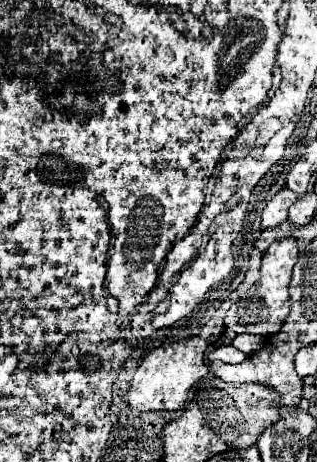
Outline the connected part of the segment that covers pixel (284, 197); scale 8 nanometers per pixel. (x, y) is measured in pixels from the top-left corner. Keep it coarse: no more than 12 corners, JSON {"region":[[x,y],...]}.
{"region":[[280,189],[262,211],[262,229],[274,229],[288,219],[296,201],[290,189]]}

